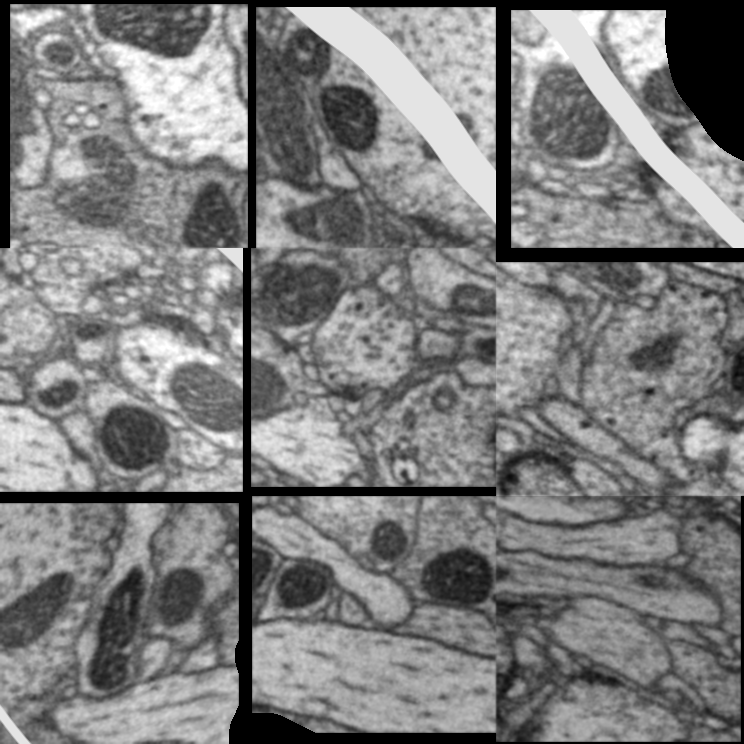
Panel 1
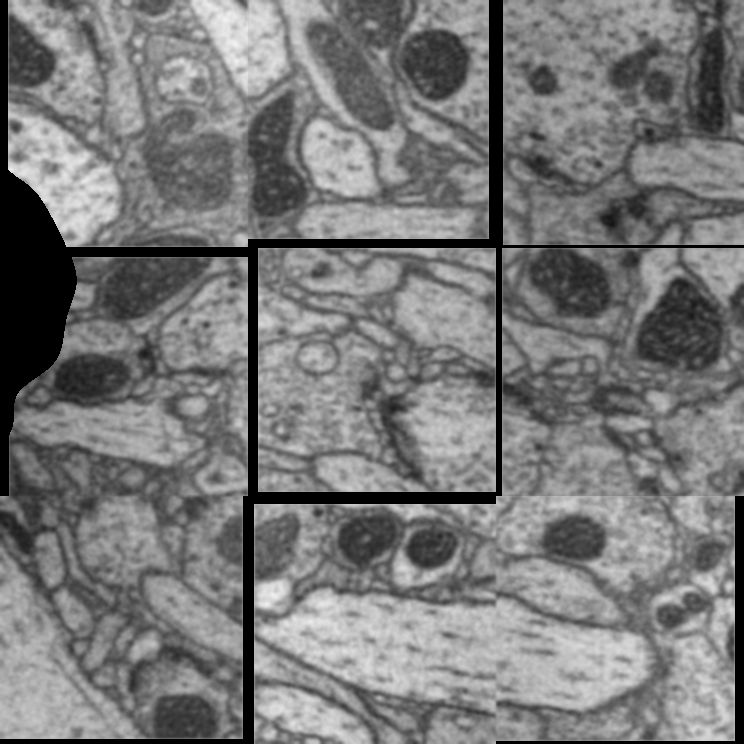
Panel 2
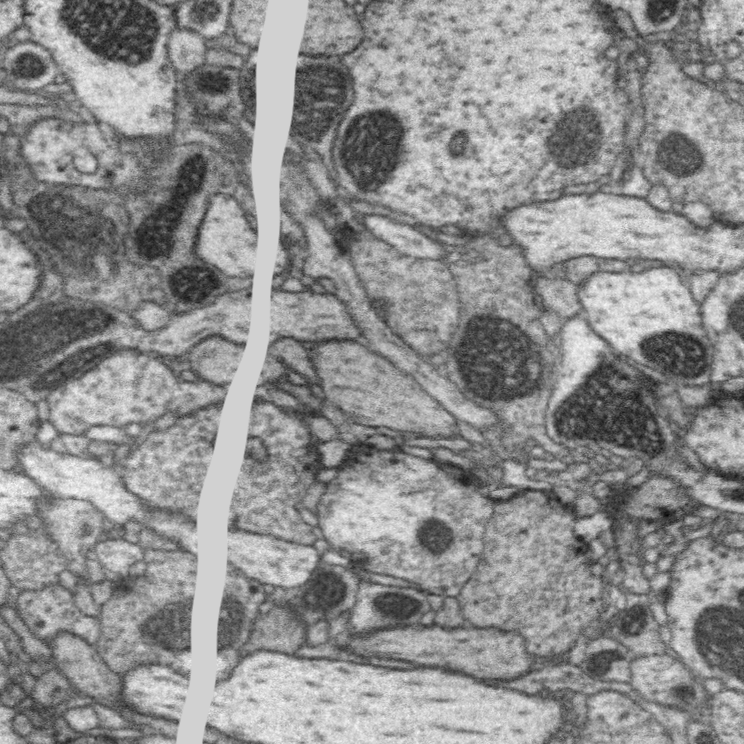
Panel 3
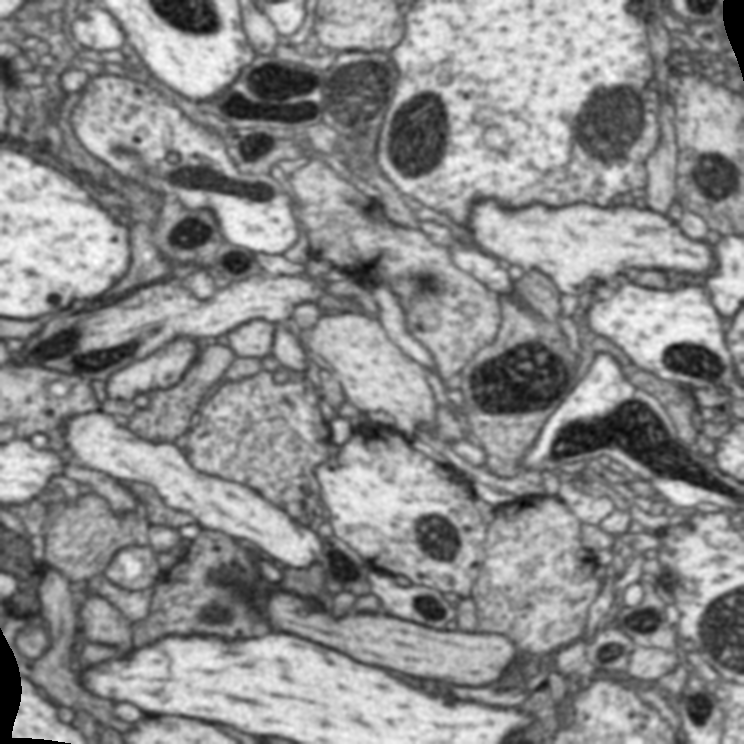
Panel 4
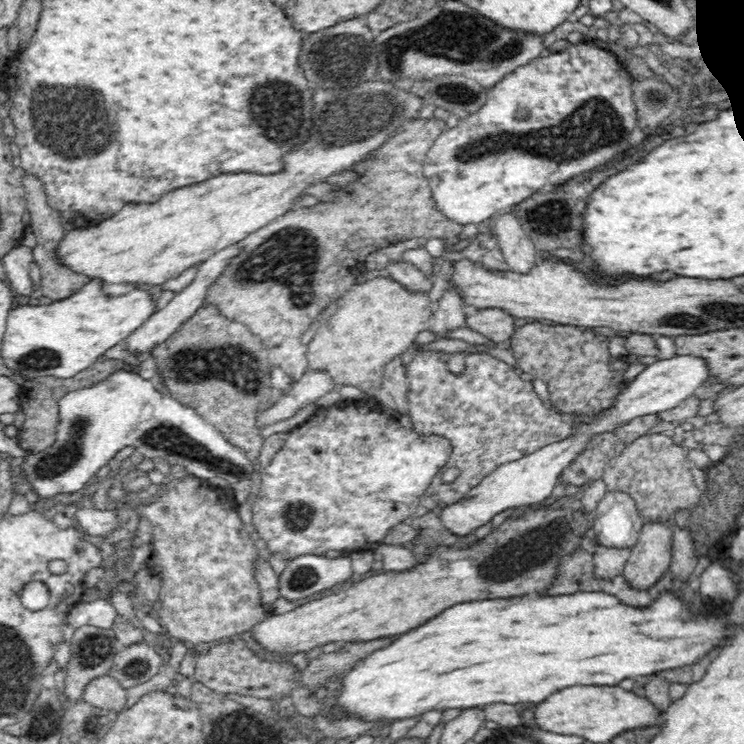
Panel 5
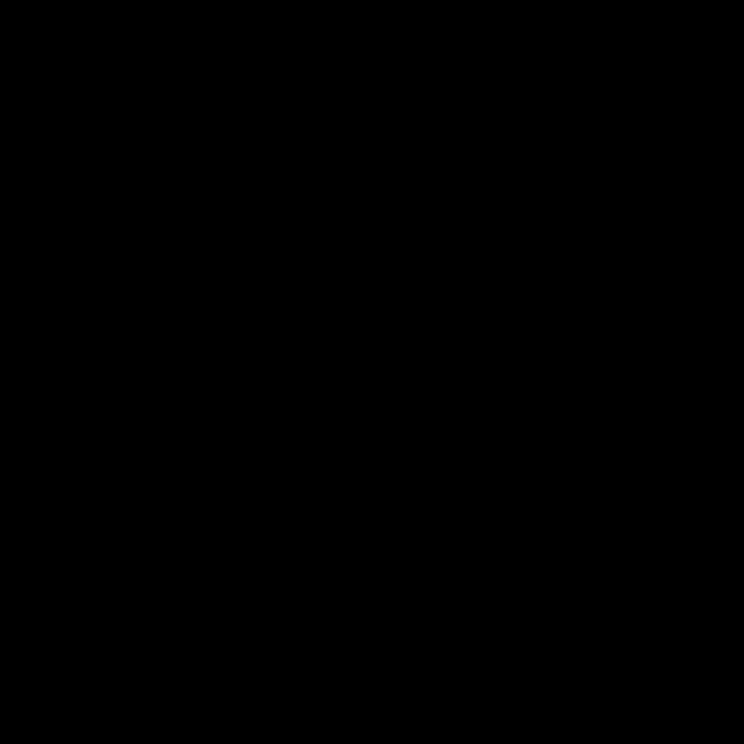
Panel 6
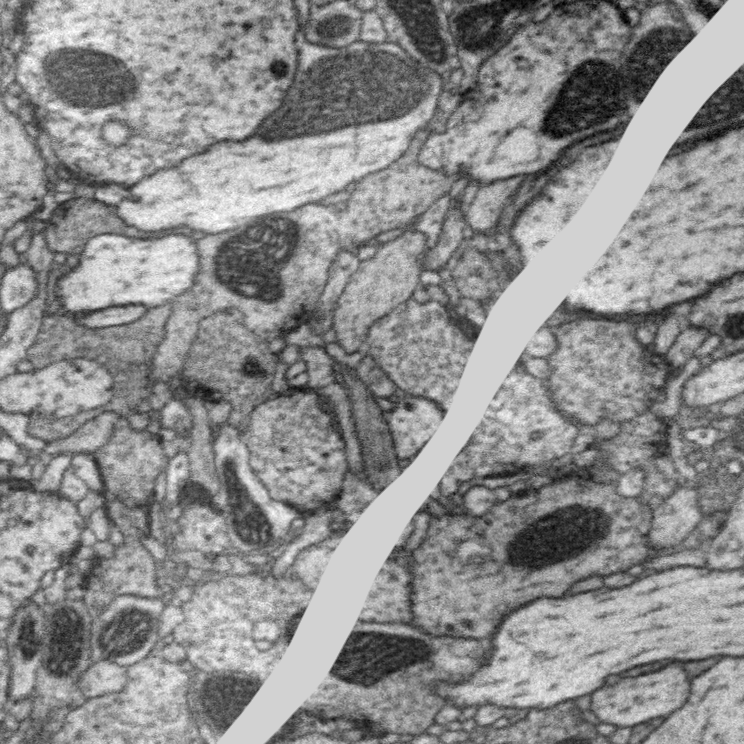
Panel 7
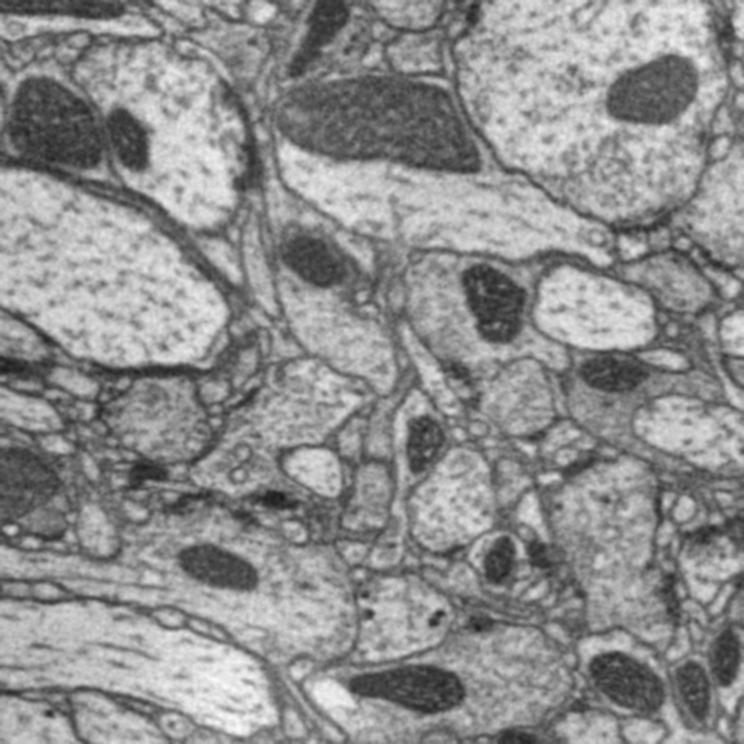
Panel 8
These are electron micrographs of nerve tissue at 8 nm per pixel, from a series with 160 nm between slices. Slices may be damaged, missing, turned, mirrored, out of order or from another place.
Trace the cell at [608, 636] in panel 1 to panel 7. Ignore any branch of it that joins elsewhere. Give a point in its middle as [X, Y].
[390, 278]

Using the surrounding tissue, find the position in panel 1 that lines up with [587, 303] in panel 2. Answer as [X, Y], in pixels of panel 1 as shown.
[727, 607]

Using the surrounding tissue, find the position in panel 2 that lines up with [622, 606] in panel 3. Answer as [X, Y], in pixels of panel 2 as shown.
[692, 550]

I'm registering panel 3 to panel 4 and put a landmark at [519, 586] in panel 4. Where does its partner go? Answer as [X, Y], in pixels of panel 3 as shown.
[517, 580]

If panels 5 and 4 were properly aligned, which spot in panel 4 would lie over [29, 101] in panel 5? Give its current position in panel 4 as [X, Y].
[659, 85]

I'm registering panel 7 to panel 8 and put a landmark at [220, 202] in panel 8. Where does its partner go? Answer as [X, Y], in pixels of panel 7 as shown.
[497, 142]

